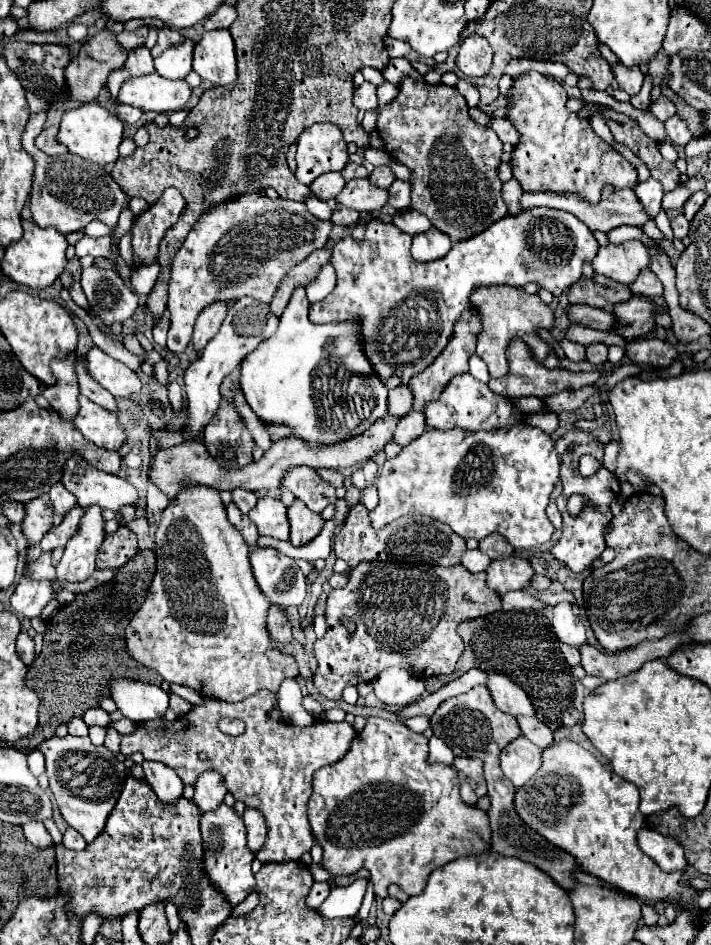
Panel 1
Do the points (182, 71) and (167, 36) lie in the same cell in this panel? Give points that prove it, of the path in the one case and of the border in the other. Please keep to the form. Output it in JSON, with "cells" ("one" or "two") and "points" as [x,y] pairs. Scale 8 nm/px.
{"cells":"two","points":[[153,58],[158,58],[166,49],[169,49],[172,45],[177,45],[178,43],[180,43],[180,41],[183,41],[186,38],[186,35]]}

